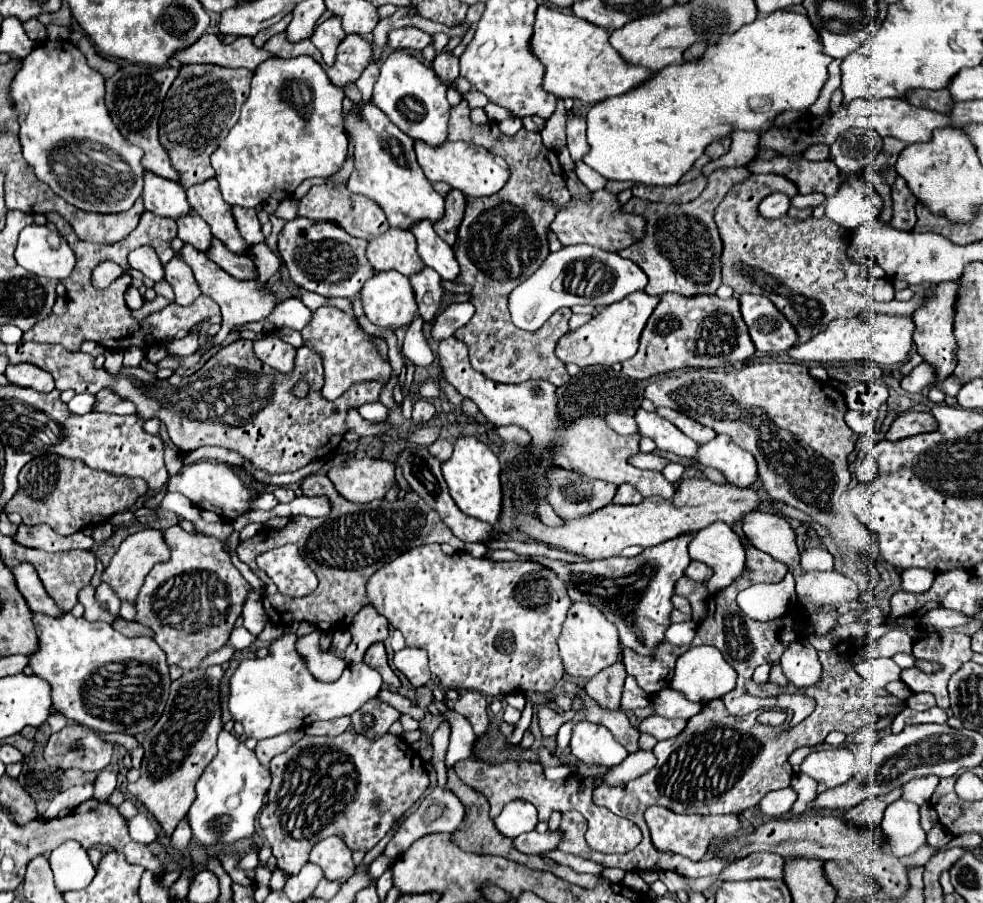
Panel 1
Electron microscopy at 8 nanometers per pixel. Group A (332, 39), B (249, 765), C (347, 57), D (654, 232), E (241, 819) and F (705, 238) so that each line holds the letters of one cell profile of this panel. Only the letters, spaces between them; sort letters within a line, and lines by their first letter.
A
B E
C
D F

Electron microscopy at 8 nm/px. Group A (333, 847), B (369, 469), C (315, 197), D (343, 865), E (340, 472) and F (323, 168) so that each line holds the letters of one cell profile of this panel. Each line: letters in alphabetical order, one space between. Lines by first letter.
A D
B E
C
F

